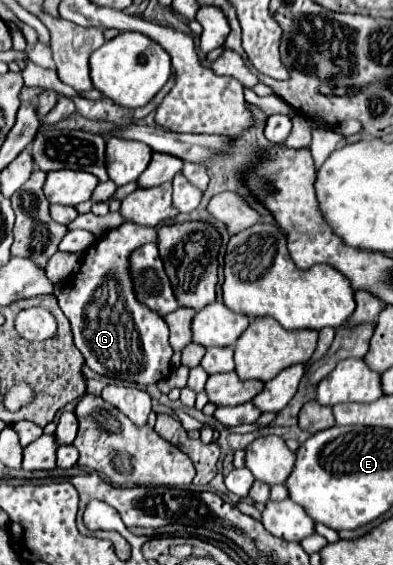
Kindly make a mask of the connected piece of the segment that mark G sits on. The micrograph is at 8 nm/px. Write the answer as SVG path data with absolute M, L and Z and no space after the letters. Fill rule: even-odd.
M121 224L119 228L109 230L85 252L79 272L55 294L59 308L71 322L73 342L83 354L85 364L97 374L129 380L139 386L165 380L171 374L173 356L165 320L135 302L131 278L127 274L127 254L139 244L155 240L155 230L143 230L143 226Z

